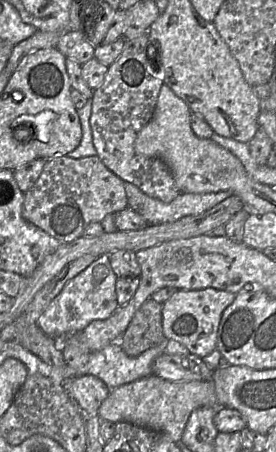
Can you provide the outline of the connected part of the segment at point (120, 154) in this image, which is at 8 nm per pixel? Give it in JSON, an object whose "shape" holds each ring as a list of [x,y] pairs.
{"shape":[[[148,32],[125,40],[120,56],[108,67],[102,84],[93,91],[90,117],[92,141],[98,158],[113,174],[123,182],[135,185],[149,197],[169,203],[180,194],[169,167],[160,158],[141,156],[134,150],[137,134],[151,120],[161,86],[164,84],[162,70],[159,71],[152,58],[147,56],[148,46]]]}

